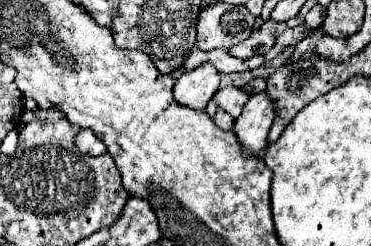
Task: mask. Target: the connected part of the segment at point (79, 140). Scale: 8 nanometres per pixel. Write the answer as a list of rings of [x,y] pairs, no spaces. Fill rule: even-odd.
[[[83,128],[75,134],[75,146],[79,148],[81,154],[91,154],[91,156],[99,156],[107,152],[107,148],[95,138],[95,134],[89,128]]]

